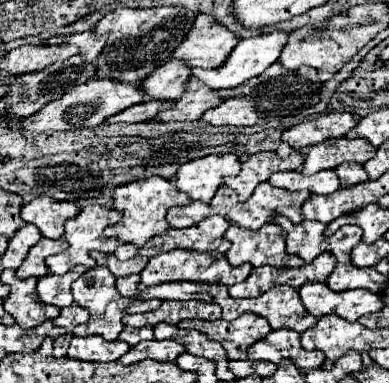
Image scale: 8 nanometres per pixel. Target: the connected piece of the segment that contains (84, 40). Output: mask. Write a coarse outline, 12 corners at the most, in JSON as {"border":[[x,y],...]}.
{"border":[[93,32],[65,38],[65,44],[79,46],[85,62],[95,62],[105,38]]}

